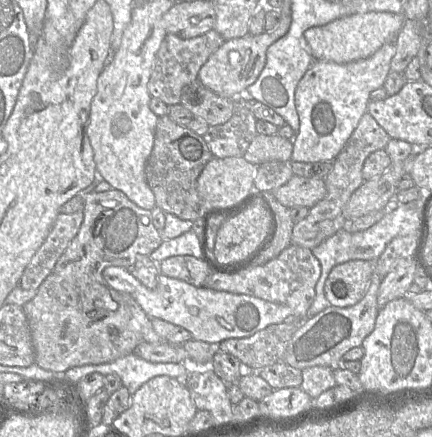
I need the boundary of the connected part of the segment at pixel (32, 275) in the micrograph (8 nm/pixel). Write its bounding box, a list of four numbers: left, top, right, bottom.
[19,212,84,290]

